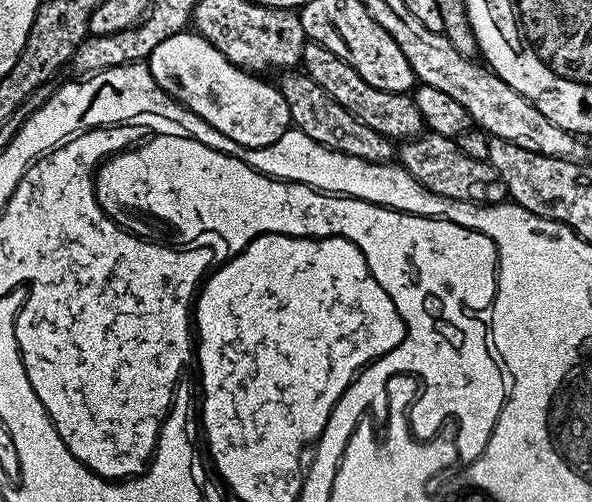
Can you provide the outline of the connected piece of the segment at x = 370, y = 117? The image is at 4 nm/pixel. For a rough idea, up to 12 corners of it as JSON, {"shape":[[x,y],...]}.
{"shape":[[307,40],[300,65],[372,131],[398,143],[423,132],[413,96],[380,91]]}

